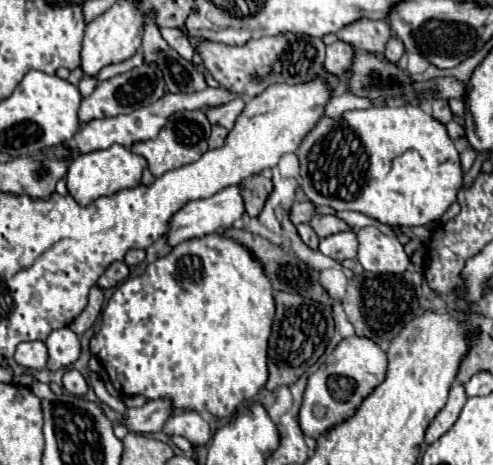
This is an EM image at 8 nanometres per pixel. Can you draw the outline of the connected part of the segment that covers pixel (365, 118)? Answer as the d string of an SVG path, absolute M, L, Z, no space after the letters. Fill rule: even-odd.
M418 105L370 107L346 111L340 119L320 119L304 137L300 149L300 191L314 205L328 205L334 211L358 211L390 227L420 227L438 221L456 201L462 187L460 155L444 125Z

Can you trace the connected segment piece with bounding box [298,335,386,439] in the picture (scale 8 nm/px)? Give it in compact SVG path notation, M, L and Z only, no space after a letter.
M356 335L342 339L338 347L326 357L326 363L320 365L320 369L308 377L302 407L298 413L298 421L304 435L316 439L324 431L338 425L338 421L352 417L362 399L374 389L374 385L384 381L384 375L386 353L374 341Z

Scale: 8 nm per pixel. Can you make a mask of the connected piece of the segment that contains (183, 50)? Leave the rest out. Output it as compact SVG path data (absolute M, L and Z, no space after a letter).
M160 29L160 31L162 31L162 37L168 41L168 45L172 49L176 49L186 61L192 61L194 49L192 49L188 37L182 31L178 31L178 29Z

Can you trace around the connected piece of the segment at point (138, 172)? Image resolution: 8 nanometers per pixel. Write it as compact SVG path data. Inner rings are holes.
M112 145L108 149L102 151L94 151L94 153L84 153L78 155L76 161L70 165L68 175L66 175L66 185L70 195L82 205L90 205L94 199L102 197L102 195L112 195L118 193L122 189L132 189L140 185L142 179L142 171L148 167L146 159L142 155L132 153L130 149L122 147L122 145Z

